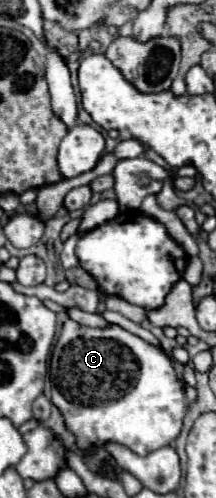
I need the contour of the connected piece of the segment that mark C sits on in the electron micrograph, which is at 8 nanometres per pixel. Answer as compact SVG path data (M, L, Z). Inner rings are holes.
M67 320L53 348L51 382L51 400L59 408L67 430L73 432L77 448L83 452L93 454L95 446L103 448L107 442L117 442L139 456L147 456L157 448L173 444L181 432L187 400L183 386L177 380L173 358L163 350L163 346L153 346L117 324L109 324L107 328L89 328Z

